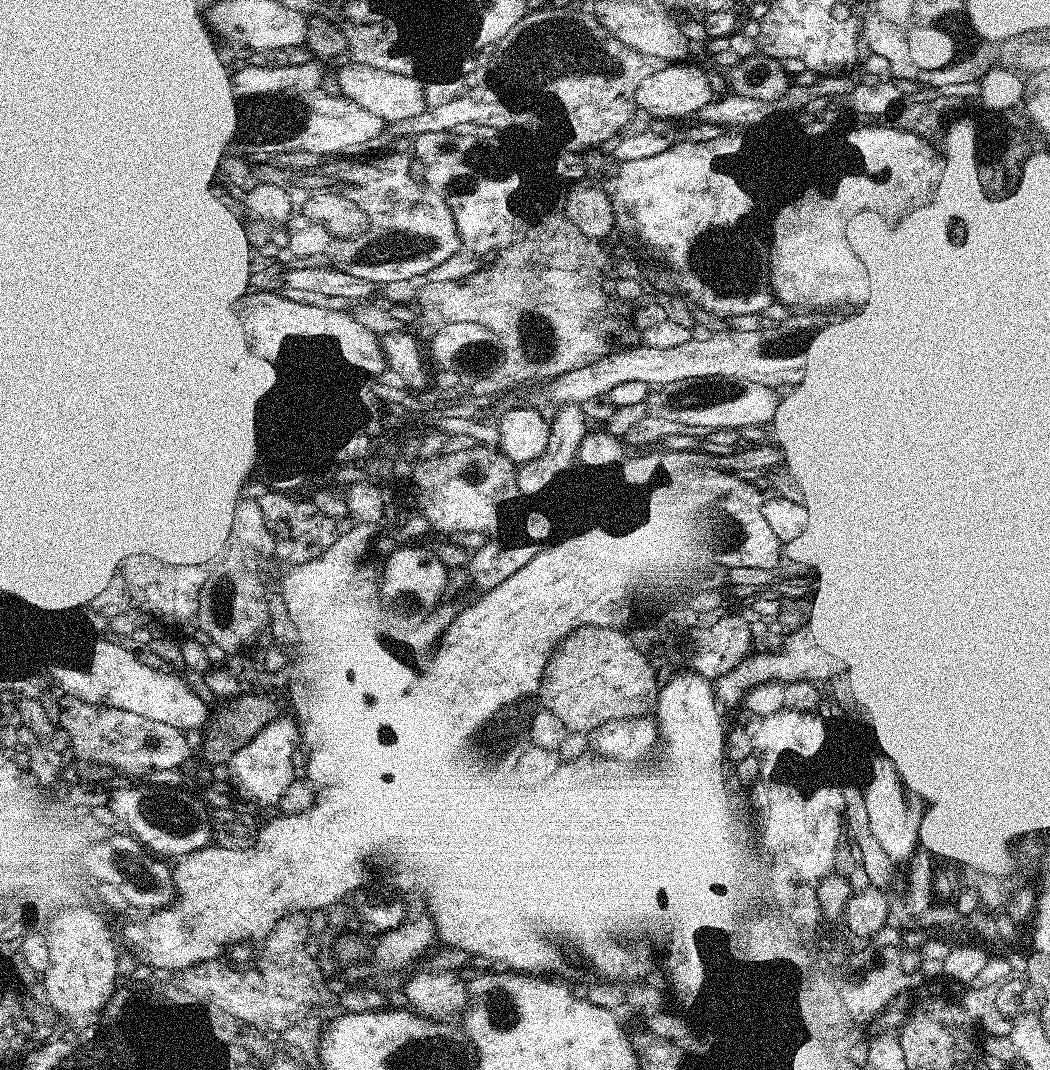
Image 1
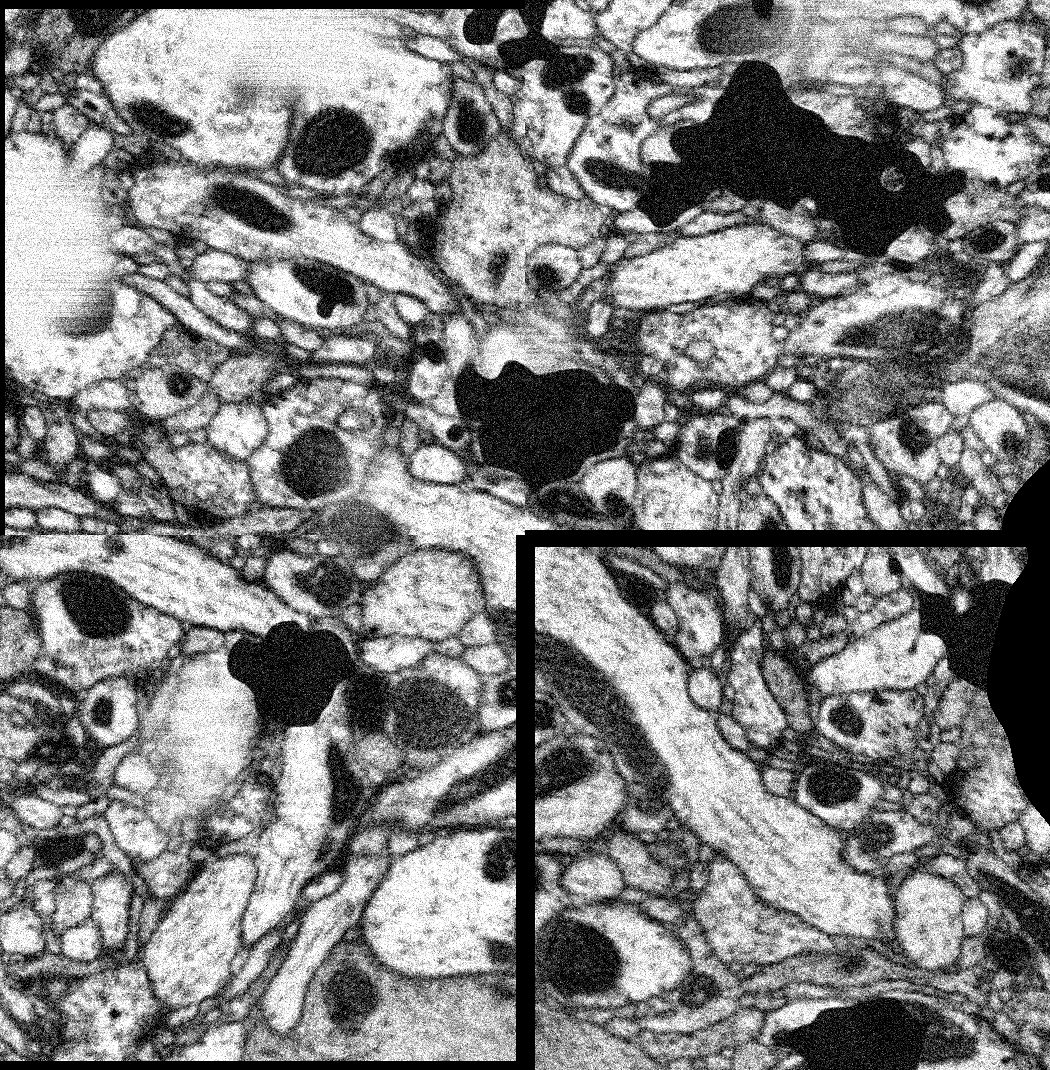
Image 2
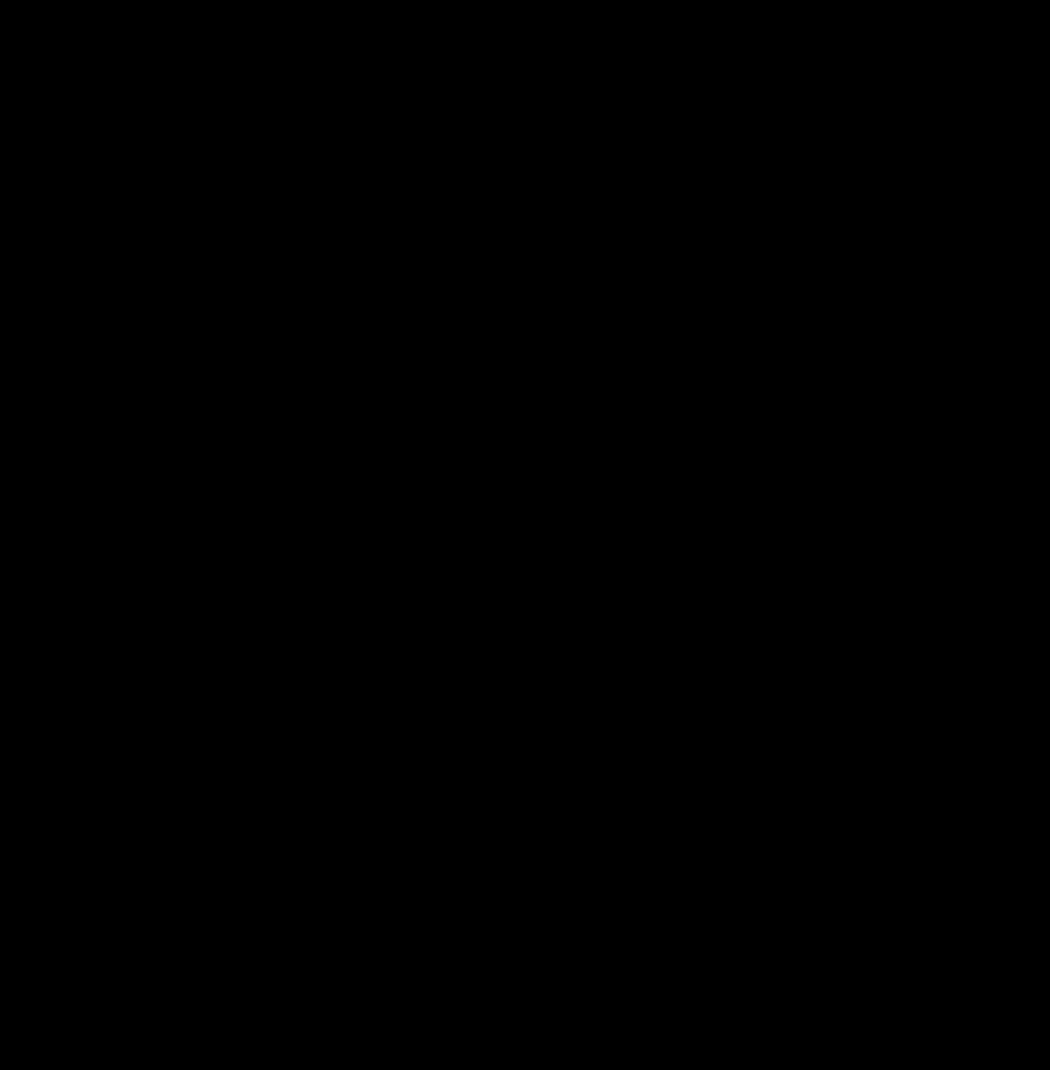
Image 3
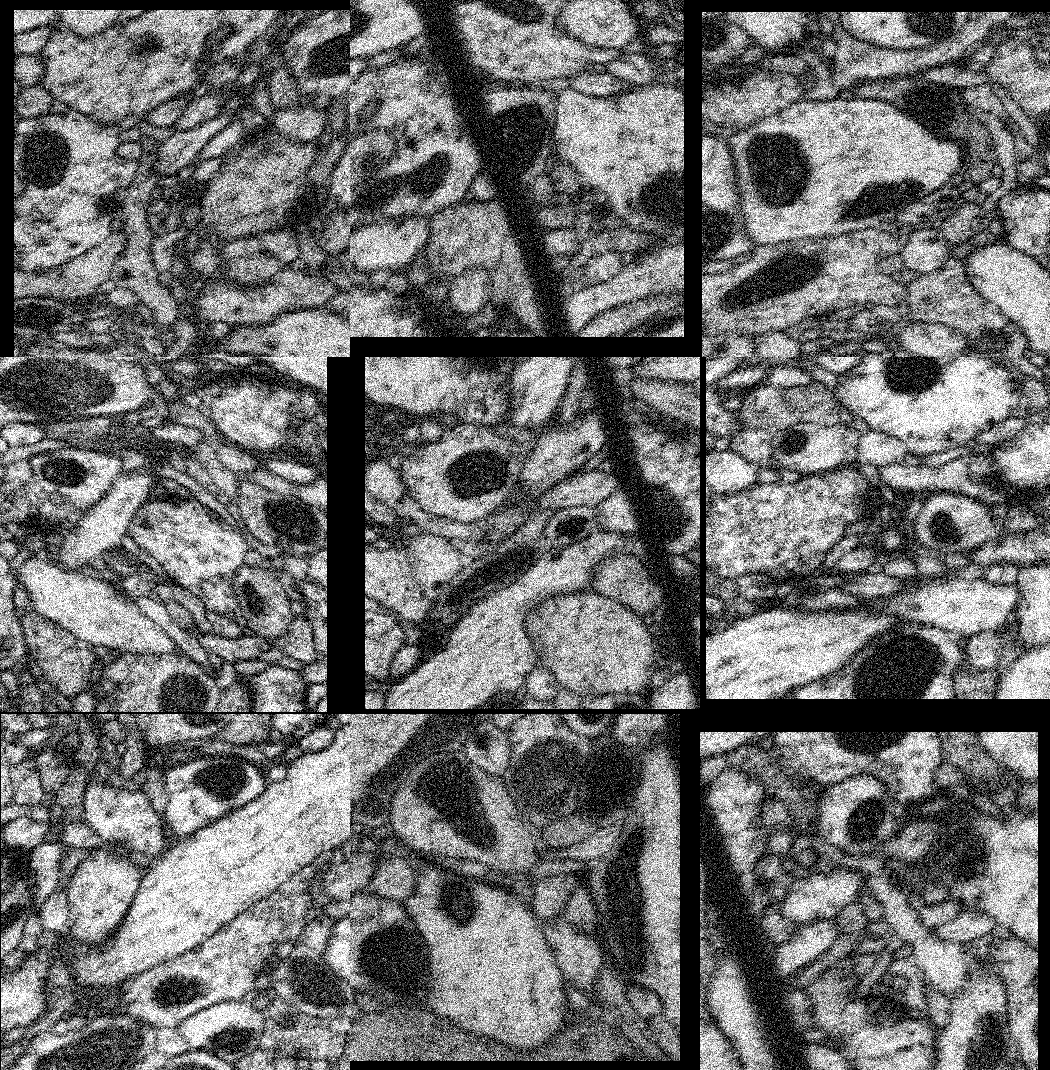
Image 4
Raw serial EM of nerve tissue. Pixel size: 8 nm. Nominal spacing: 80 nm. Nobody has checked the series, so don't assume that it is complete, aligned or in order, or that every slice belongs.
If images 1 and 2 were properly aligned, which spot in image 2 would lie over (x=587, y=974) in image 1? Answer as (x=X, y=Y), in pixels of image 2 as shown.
(x=419, y=831)

